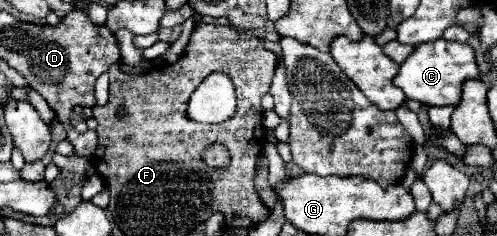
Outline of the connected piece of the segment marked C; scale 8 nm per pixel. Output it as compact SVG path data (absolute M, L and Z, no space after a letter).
M440 38L418 44L414 52L400 64L400 70L392 82L402 88L410 100L426 106L456 106L460 102L462 82L468 78L480 78L472 46Z

